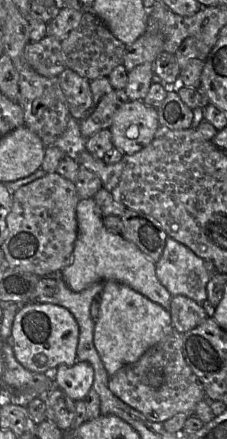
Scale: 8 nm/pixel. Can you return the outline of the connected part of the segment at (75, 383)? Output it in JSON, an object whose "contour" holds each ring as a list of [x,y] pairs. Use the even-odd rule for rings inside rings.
{"contour":[[[77,361],[73,366],[59,365],[55,373],[56,386],[73,401],[84,400],[93,388],[94,369],[87,362]]]}

